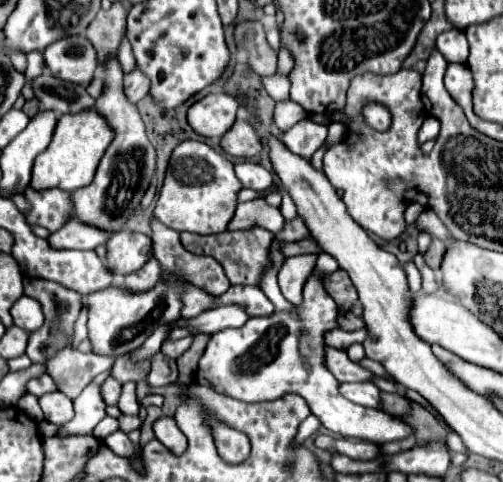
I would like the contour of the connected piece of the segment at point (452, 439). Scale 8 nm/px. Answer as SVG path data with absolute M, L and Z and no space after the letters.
M437 417L436 419L439 421L442 427L447 431L446 443L449 449L453 452L461 452L467 454L467 449L462 443L460 437L456 433L451 432L447 429L446 425L442 422L441 418Z

